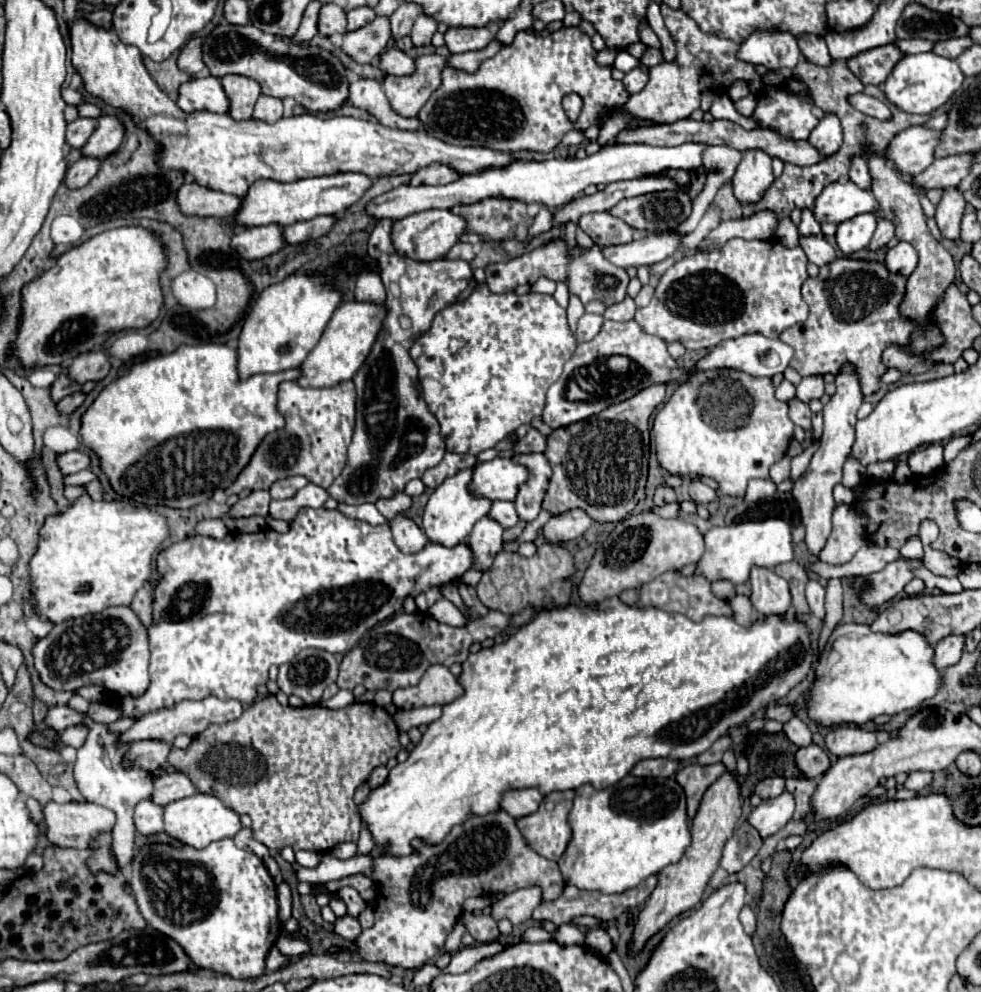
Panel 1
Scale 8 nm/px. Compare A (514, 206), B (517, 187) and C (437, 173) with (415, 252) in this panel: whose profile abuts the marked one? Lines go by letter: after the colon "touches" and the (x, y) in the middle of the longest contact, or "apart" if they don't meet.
A: touches (461, 215)
B: touches (422, 210)
C: apart

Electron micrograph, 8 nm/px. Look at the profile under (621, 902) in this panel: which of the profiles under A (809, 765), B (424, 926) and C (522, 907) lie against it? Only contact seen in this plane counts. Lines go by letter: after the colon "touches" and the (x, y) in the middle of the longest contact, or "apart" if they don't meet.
A: apart
B: touches (556, 897)
C: touches (534, 908)

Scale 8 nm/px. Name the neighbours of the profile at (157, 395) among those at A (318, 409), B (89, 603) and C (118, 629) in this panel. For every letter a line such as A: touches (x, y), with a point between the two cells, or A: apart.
A: touches (267, 433)
B: touches (142, 505)
C: apart

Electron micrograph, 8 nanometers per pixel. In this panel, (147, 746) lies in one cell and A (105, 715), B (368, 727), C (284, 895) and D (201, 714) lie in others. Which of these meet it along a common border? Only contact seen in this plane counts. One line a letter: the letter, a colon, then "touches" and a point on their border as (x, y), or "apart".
A: apart
B: touches (168, 754)
C: apart
D: touches (152, 738)

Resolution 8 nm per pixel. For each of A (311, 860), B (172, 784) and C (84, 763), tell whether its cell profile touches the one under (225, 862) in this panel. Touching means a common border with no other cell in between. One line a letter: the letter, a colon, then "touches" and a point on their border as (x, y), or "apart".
A: apart
B: apart
C: touches (132, 859)

